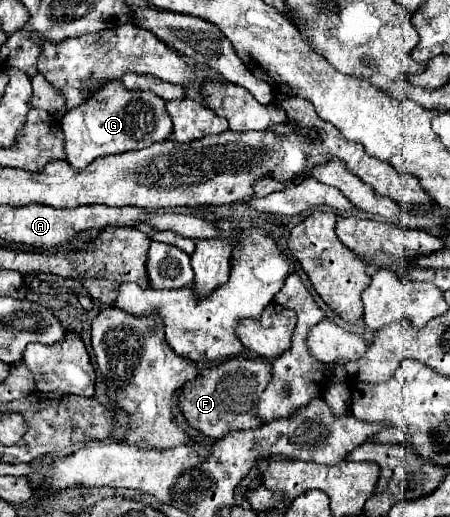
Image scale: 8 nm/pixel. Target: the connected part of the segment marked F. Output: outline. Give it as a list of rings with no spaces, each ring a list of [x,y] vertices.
[[[238,358],[218,364],[186,384],[184,398],[180,400],[182,414],[192,428],[210,438],[220,438],[236,430],[256,428],[256,420],[252,420],[252,416],[256,416],[256,400],[260,398],[260,392],[264,392],[264,388],[268,386],[270,376],[272,364],[260,358]]]

